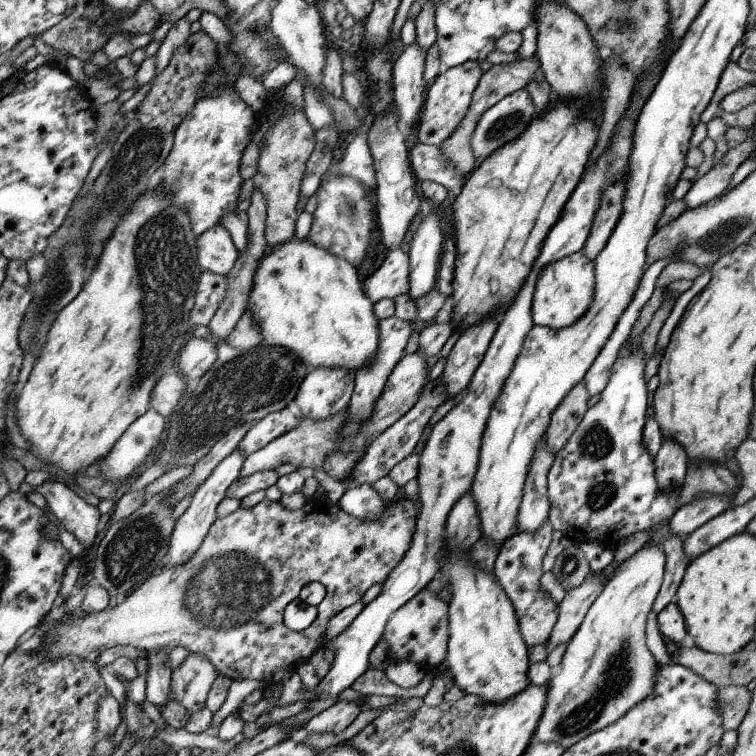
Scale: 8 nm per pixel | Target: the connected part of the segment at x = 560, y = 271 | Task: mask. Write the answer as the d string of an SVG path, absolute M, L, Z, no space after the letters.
M580 251L569 254L544 266L536 277L532 297L532 320L534 324L558 330L570 326L588 310L595 289L594 261Z

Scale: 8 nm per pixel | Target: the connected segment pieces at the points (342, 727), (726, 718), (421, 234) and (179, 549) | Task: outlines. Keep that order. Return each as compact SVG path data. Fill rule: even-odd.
M340 701L327 708L324 712L312 717L305 728L308 734L316 732L332 732L332 734L344 733L360 714L361 708L357 701Z
M732 685L719 689L717 699L725 732L728 729L737 729L749 712L751 692L747 687Z
M433 205L428 217L419 226L409 244L408 296L416 302L428 294L436 284L437 268L443 253L443 234Z
M236 450L229 454L209 474L209 477L195 490L187 510L175 521L175 527L169 538L168 564L172 568L190 560L190 557L200 548L208 534L212 523L217 519L218 505L226 498L227 488L240 476L245 458Z

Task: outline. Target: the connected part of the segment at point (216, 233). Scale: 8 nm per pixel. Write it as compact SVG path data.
M220 223L199 234L197 249L198 262L204 271L225 276L240 253L232 242L230 233Z

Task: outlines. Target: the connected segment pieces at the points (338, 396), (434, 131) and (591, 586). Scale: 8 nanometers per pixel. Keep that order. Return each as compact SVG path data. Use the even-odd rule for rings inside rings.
M320 367L309 371L294 400L301 416L325 419L346 410L352 398L355 372L344 367Z
M466 61L464 64L449 68L440 73L432 85L428 85L426 99L422 105L420 120L417 122L418 142L437 147L448 138L448 135L463 120L472 95L478 86L480 77L484 73L480 68L479 61Z
M599 572L590 576L576 588L569 590L559 604L559 615L552 629L548 646L556 648L568 644L586 616L588 609L600 596L605 579L599 578Z

